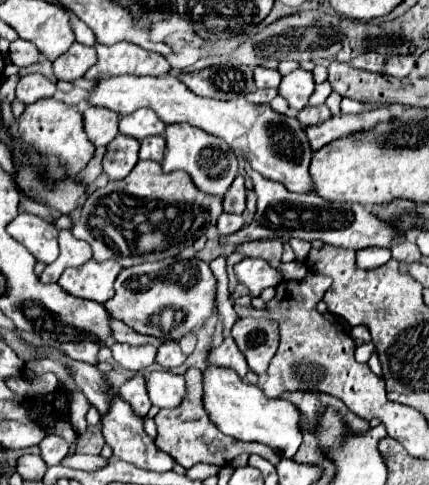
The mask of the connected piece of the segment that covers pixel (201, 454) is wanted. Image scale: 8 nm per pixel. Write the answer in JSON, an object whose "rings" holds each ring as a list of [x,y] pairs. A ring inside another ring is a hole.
{"rings":[[[189,368],[185,372],[185,380],[187,380],[187,396],[185,396],[183,404],[173,410],[159,410],[159,414],[155,416],[155,424],[157,424],[157,432],[159,432],[155,444],[159,450],[173,456],[175,462],[185,468],[191,468],[197,462],[225,466],[225,462],[231,462],[235,456],[239,456],[243,452],[259,454],[259,456],[267,458],[271,464],[279,462],[279,454],[275,454],[269,446],[259,444],[259,442],[241,442],[241,440],[225,436],[221,430],[217,430],[217,426],[211,422],[211,418],[203,406],[203,372],[199,368]]]}

